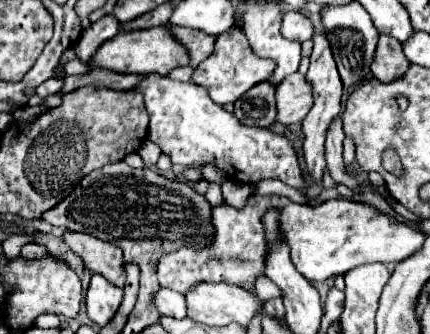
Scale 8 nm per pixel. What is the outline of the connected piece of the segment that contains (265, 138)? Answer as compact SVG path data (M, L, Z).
M146 74L138 86L130 92L142 94L146 110L150 114L150 134L148 138L170 154L172 164L192 166L192 164L212 164L226 170L228 178L254 184L264 178L282 180L288 186L304 188L296 152L288 138L272 134L264 128L244 126L234 114L228 114L220 104L212 102L208 90L194 82L172 80L164 74Z

